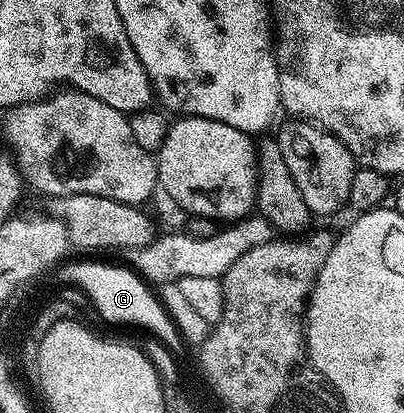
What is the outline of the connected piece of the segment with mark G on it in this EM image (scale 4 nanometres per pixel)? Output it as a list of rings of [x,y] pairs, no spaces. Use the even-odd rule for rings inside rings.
[[[86,260],[69,262],[57,269],[57,281],[82,290],[106,321],[146,328],[149,335],[164,343],[174,355],[179,355],[185,350],[186,344],[159,297],[133,269]]]

